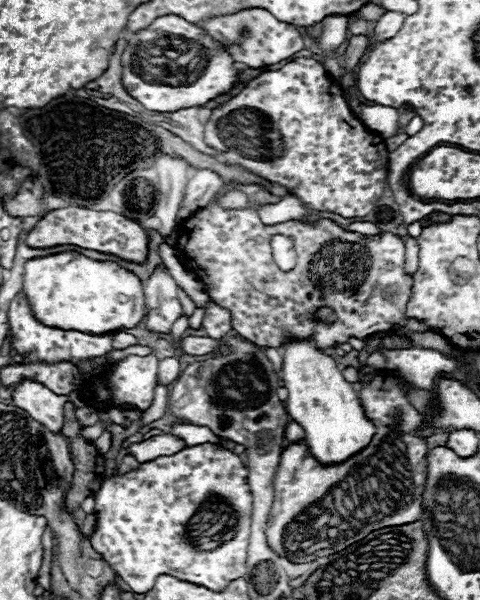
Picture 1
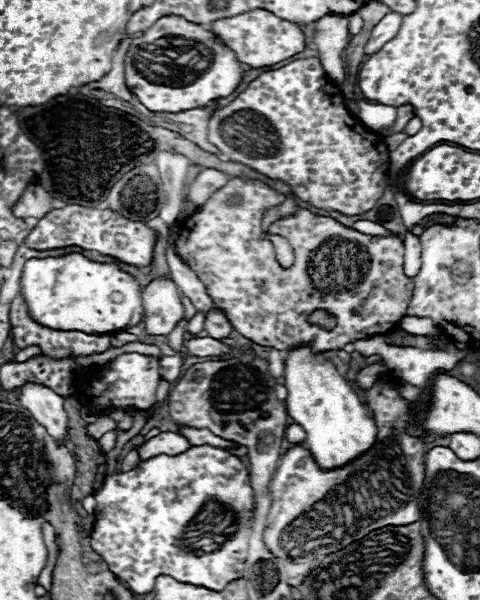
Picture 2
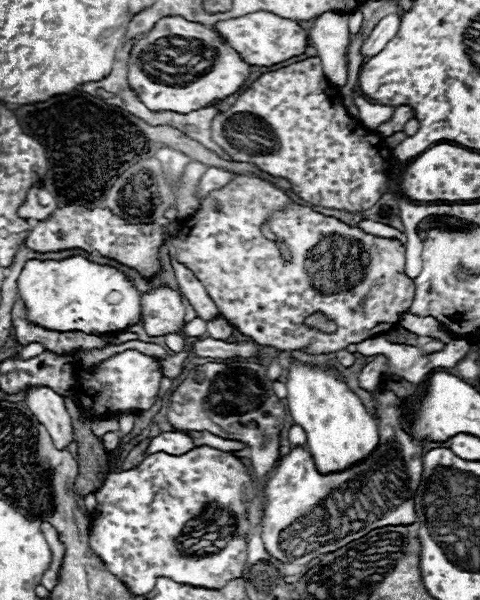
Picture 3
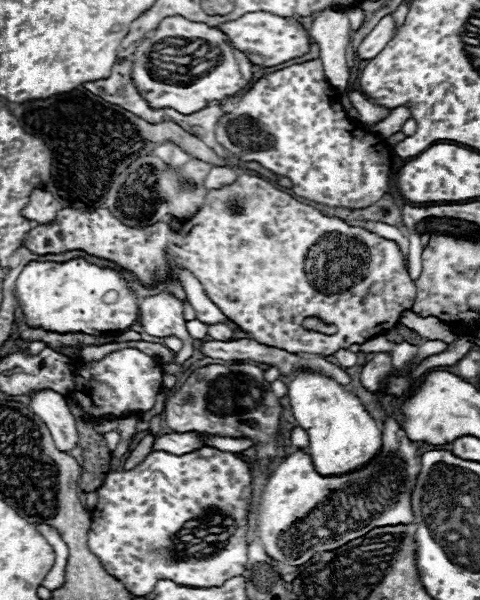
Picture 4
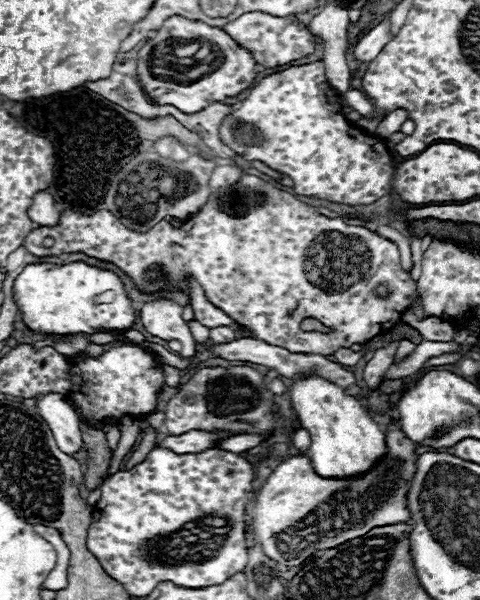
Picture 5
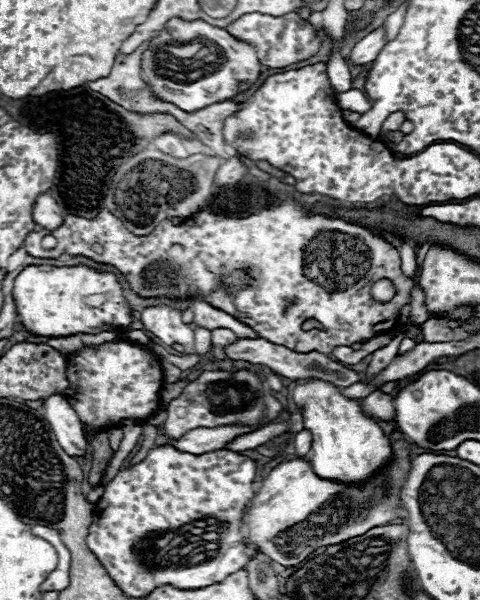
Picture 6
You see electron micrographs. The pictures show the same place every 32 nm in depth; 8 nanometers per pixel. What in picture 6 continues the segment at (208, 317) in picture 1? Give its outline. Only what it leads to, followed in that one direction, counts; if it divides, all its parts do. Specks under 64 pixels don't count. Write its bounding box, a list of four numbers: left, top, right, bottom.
[210,328,238,348]

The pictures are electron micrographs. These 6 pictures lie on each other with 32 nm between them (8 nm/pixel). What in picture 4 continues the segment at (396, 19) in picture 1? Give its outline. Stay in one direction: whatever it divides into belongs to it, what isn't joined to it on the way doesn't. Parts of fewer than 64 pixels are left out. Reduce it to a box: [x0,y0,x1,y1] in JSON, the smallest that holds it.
[358,14,396,60]

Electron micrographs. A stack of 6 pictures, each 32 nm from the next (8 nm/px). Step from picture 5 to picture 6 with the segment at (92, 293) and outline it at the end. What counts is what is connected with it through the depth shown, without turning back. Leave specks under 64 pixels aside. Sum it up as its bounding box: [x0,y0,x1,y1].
[14,266,132,336]

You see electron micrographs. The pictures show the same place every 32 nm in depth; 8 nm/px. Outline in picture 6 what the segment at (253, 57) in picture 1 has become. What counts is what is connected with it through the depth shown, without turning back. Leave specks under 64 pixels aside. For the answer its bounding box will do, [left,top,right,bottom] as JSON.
[226,12,322,68]

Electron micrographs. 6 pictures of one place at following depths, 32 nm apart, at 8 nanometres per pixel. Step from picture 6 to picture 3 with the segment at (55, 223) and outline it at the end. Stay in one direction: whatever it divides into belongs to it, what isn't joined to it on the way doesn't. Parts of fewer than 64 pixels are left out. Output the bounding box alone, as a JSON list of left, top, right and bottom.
[18,186,56,220]

